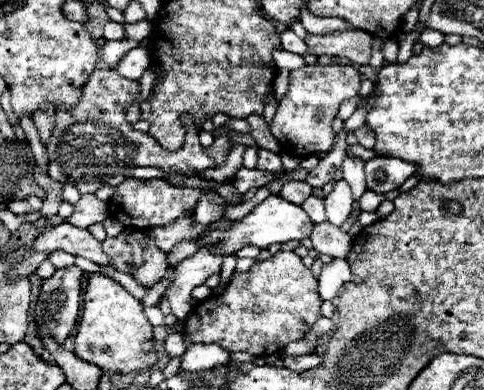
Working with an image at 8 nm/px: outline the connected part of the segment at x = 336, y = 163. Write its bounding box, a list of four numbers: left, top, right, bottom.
[306,128,348,188]

